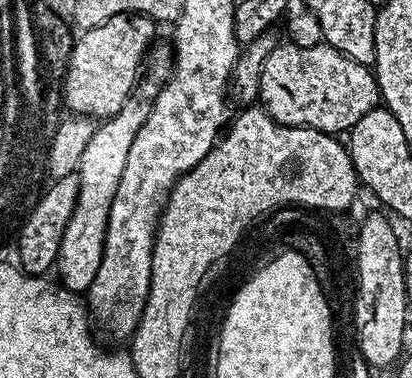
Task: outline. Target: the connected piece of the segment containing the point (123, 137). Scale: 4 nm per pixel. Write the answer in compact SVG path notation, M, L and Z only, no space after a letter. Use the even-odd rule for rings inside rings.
M136 84L130 97L117 112L116 116L105 118L96 128L80 157L77 178L78 193L76 207L72 217L64 229L64 236L60 241L60 251L56 263L56 274L62 287L75 295L85 294L96 279L103 258L103 243L106 238L107 217L111 201L119 187L120 177L124 173L129 148L136 137L136 133L143 126L145 119L151 113L155 95L142 95L142 84Z

